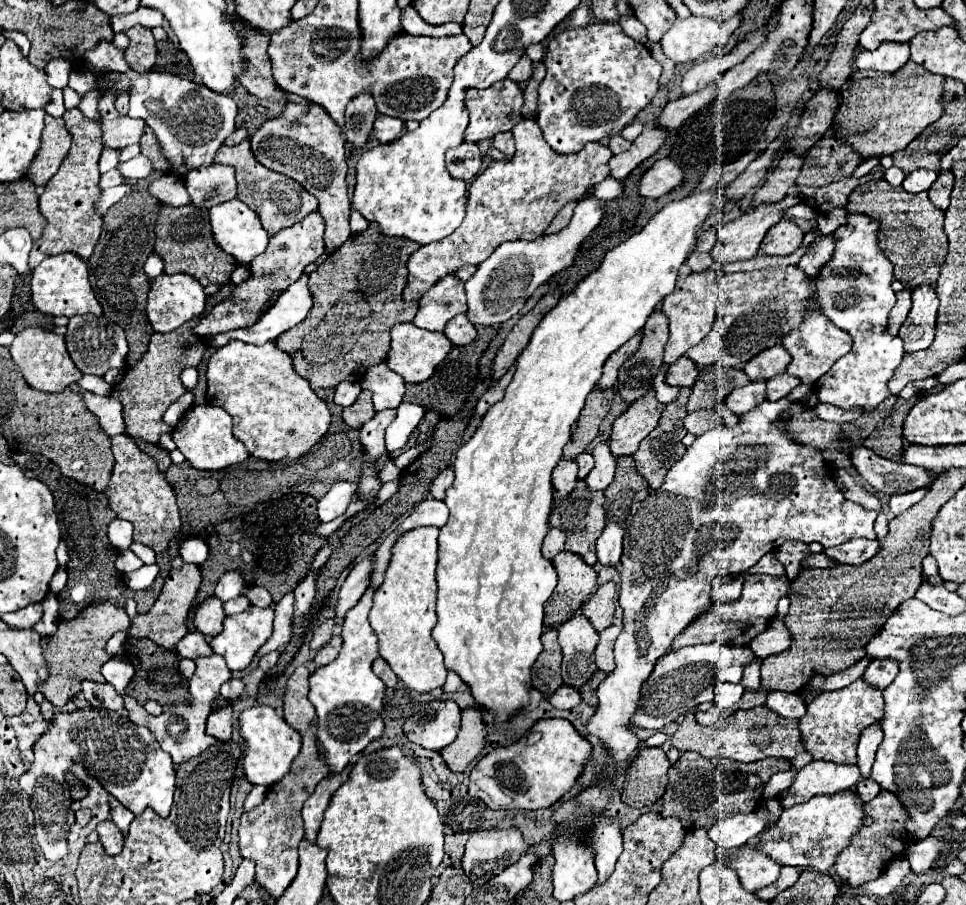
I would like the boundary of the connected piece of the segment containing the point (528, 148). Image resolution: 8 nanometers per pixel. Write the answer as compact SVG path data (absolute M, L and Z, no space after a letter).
M524 119L514 125L516 153L512 161L492 161L488 169L478 175L468 191L468 213L464 223L448 235L448 239L430 243L414 251L408 259L408 283L404 287L404 301L420 301L420 297L442 277L456 273L464 265L480 265L504 241L542 237L544 229L570 203L580 201L596 183L610 175L608 161L612 151L602 143L586 143L580 153L556 153L542 137L536 121Z

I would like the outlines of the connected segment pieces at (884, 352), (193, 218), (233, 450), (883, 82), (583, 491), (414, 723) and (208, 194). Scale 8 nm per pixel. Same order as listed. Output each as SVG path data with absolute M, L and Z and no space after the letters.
M848 215L848 223L834 231L834 257L824 265L816 279L816 297L822 313L854 339L852 351L846 357L840 357L816 383L820 403L830 403L844 411L874 411L886 397L890 397L888 381L904 357L902 341L894 339L886 329L888 313L896 303L896 295L890 287L892 263L880 253L876 233L878 221L864 215Z
M162 205L156 219L156 255L164 261L164 273L186 273L200 281L202 287L210 283L228 283L232 269L238 265L234 257L228 257L222 249L218 249L212 241L208 213L194 205L186 207L170 207Z
M194 405L190 407L184 417L178 421L176 429L172 431L172 437L186 457L196 469L206 469L206 471L218 471L236 463L242 463L248 457L246 447L234 439L232 435L232 417L214 405Z
M908 61L896 73L880 71L854 71L840 89L840 107L834 115L834 135L844 139L862 161L870 157L894 155L908 147L924 127L938 121L944 113L942 87L944 77L926 71L924 67Z
M578 481L574 493L570 493L568 501L562 501L560 505L556 505L552 509L550 515L550 527L556 527L560 531L566 533L566 551L580 555L588 565L596 563L596 539L600 537L600 533L606 527L606 517L604 517L604 493L592 493L586 489L584 481Z
M454 701L424 703L412 717L404 721L404 735L408 741L440 751L452 743L460 729L460 707Z
M220 163L194 169L186 175L184 185L192 197L192 203L206 209L232 201L236 197L234 169Z

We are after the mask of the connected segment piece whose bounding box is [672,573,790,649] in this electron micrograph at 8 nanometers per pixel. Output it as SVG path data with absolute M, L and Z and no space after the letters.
M744 573L744 589L742 597L736 603L726 605L712 605L696 625L690 625L676 641L672 643L672 649L696 645L696 643L728 643L728 645L748 645L758 633L762 633L776 611L778 599L786 597L790 593L790 579L788 577L772 577L769 575L756 575L756 573Z

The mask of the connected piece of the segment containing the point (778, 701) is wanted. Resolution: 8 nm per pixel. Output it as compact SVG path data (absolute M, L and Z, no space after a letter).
M770 693L766 707L788 719L800 719L806 713L806 701L798 693Z

